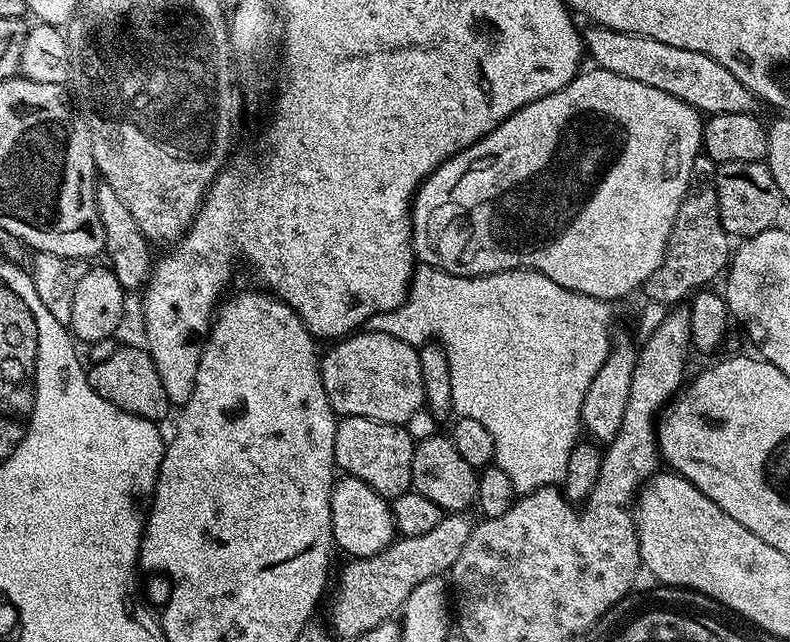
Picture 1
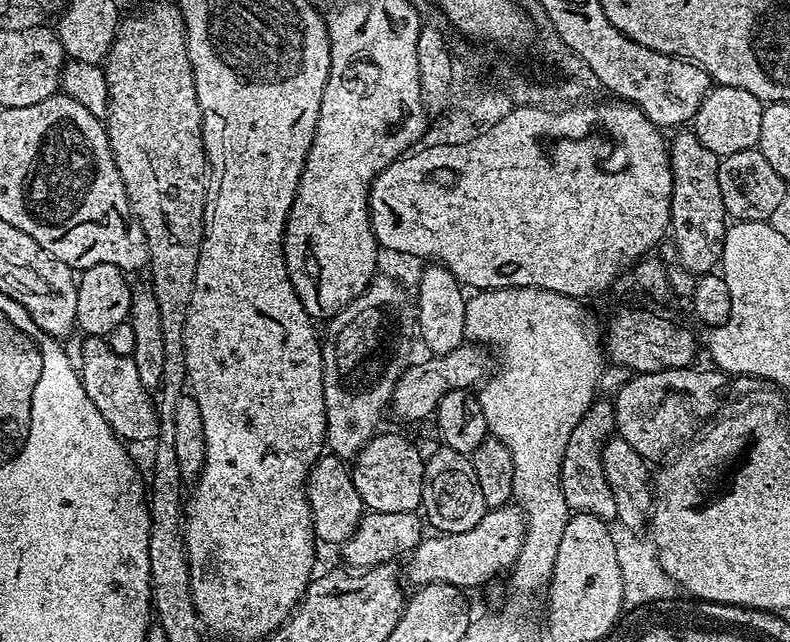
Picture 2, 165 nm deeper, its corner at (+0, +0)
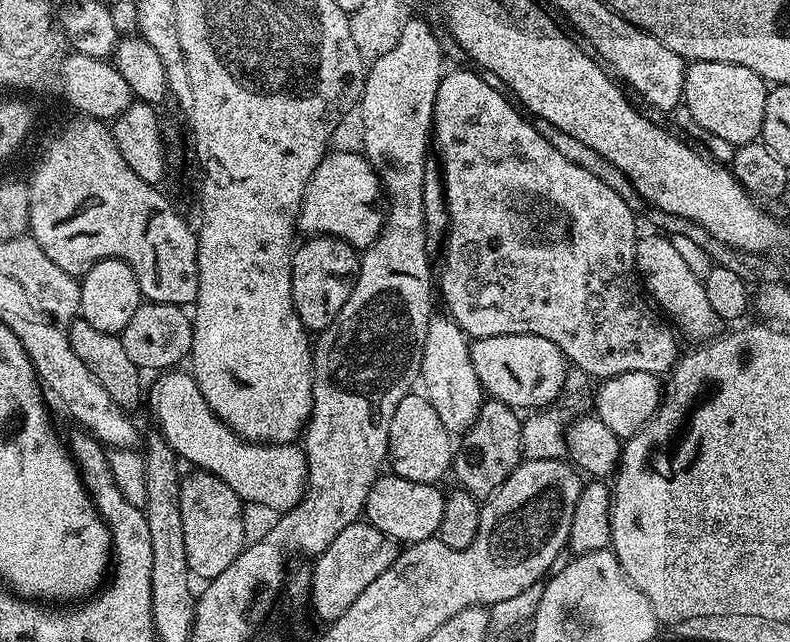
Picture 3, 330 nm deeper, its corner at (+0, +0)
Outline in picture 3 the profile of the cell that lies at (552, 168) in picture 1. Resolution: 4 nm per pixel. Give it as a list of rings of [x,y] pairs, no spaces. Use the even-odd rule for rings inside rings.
[[[329,150],[325,152],[322,162],[318,162],[314,174],[310,174],[310,182],[306,186],[300,203],[298,228],[305,237],[333,236],[339,240],[345,240],[352,248],[363,250],[369,248],[378,238],[384,225],[384,213],[380,180],[376,177],[376,172],[366,157],[359,151],[335,152],[335,150]]]

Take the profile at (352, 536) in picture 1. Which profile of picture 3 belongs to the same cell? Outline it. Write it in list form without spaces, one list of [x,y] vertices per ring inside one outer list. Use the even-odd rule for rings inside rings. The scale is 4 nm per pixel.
[[[168,370],[157,376],[160,377],[153,382],[152,389],[149,392],[147,389],[146,404],[148,400],[148,408],[156,419],[155,427],[181,461],[189,460],[193,469],[222,478],[222,482],[226,482],[226,486],[230,486],[230,490],[234,490],[234,494],[238,494],[241,501],[249,505],[265,504],[270,511],[276,512],[275,514],[283,514],[300,504],[304,488],[308,485],[308,463],[304,449],[299,443],[266,444],[243,439],[237,436],[234,430],[227,428],[216,417],[214,410],[210,410],[206,398],[202,398],[202,390],[198,390],[198,382],[192,377],[191,371]]]

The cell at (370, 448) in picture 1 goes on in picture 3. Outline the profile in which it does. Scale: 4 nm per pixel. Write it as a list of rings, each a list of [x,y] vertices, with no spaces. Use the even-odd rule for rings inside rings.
[[[393,474],[381,475],[366,498],[364,516],[367,523],[373,524],[378,530],[382,530],[382,534],[401,545],[431,540],[440,531],[444,509],[445,493],[438,489],[440,488],[436,484],[407,481],[406,478]]]

